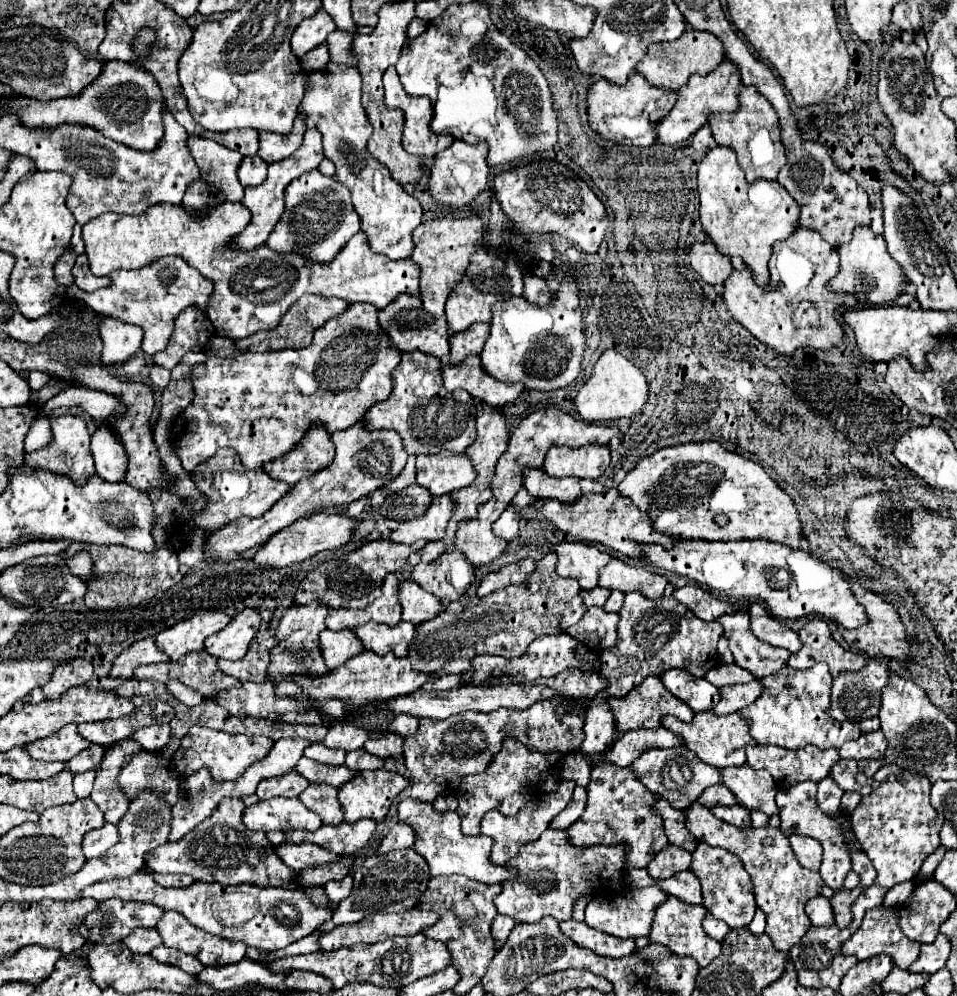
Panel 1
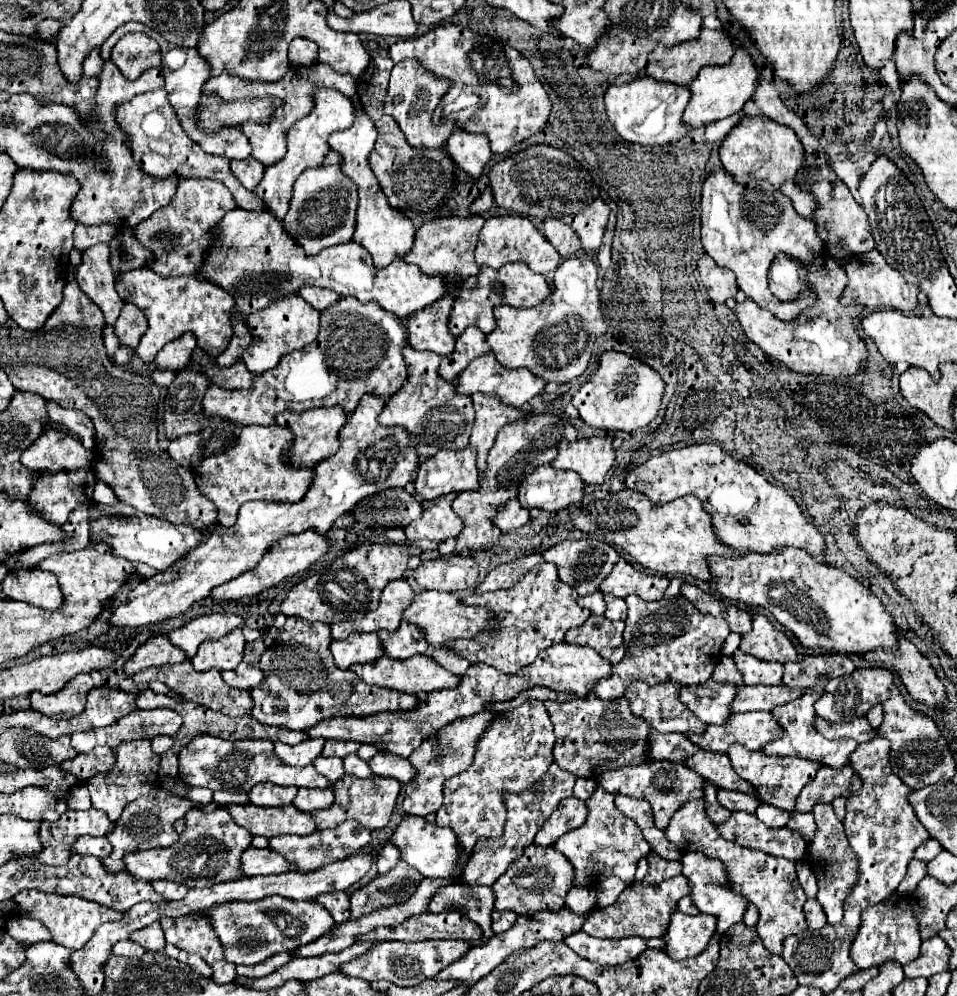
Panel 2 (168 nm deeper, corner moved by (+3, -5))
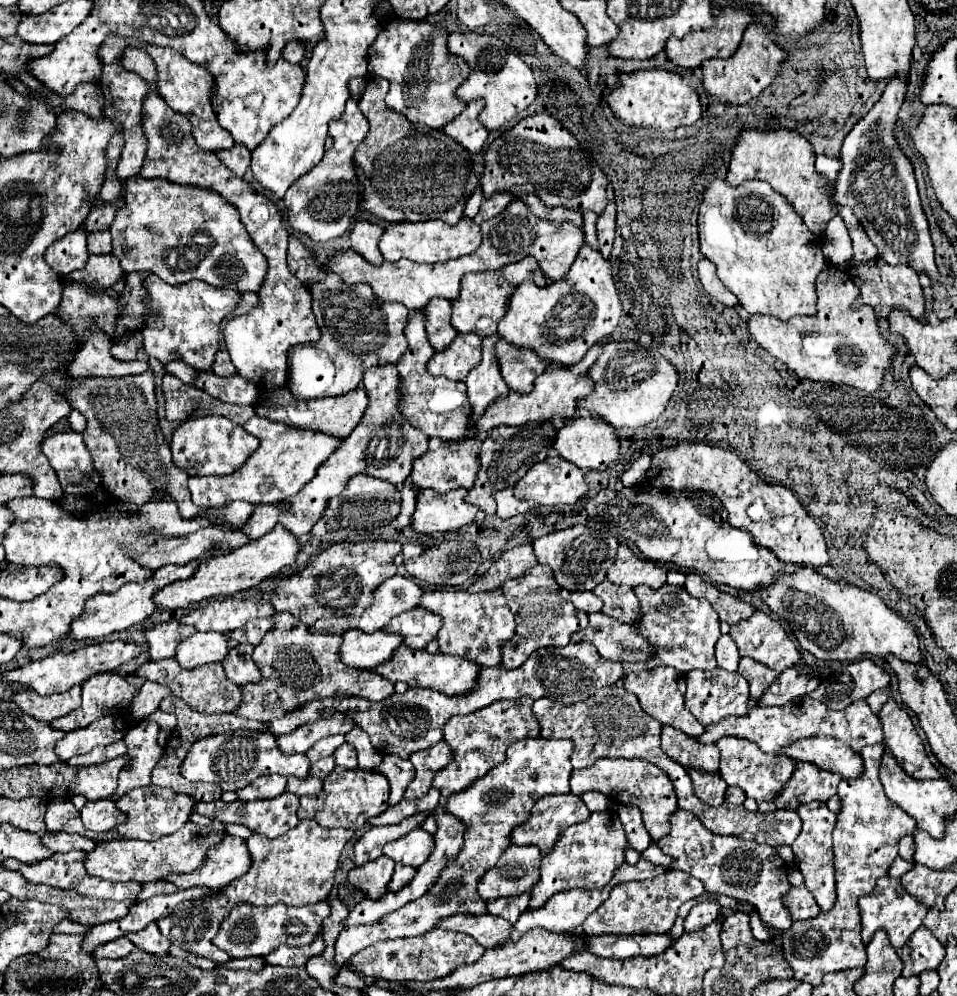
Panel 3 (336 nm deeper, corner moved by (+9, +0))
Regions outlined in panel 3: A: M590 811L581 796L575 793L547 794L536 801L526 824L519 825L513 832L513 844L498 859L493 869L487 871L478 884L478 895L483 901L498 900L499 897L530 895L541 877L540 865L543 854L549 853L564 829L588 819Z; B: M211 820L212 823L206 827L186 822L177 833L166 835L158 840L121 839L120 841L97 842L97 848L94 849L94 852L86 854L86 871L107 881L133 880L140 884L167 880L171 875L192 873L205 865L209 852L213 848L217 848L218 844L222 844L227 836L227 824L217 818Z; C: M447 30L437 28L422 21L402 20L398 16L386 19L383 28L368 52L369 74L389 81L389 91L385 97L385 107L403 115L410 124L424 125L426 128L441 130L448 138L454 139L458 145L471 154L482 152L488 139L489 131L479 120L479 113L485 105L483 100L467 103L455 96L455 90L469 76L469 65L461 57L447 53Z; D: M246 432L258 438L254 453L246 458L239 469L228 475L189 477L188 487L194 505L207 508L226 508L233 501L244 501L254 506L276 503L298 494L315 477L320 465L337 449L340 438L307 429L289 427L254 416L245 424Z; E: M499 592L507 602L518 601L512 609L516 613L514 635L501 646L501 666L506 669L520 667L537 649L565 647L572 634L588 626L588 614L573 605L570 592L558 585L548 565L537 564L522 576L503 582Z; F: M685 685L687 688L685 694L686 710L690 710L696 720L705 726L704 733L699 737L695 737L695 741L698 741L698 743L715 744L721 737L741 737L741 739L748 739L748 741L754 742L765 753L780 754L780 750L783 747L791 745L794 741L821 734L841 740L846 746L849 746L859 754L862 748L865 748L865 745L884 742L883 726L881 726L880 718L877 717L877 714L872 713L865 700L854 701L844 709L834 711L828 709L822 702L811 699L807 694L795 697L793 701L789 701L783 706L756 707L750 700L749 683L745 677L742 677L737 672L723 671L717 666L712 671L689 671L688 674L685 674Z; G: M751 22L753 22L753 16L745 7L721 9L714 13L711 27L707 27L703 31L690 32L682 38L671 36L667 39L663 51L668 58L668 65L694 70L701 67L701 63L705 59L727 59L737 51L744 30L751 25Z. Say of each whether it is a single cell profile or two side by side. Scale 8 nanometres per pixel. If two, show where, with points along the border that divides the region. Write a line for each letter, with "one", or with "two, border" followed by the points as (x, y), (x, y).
A: two, border (513, 844), (535, 845), (543, 853)
B: one
C: two, border (467, 104), (454, 117), (441, 130)
D: one
E: one
F: two, border (752, 704), (743, 715), (725, 716), (718, 722), (705, 726)
G: one

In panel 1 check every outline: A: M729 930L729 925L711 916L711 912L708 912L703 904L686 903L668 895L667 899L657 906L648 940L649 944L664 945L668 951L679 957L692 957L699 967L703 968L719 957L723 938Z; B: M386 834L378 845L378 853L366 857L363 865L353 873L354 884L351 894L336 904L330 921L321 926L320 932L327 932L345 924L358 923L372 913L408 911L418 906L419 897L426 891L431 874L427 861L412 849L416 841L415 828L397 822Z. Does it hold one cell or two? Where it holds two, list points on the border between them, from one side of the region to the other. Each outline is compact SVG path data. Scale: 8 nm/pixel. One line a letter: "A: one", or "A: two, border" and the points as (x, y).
A: two, border (707, 911), (701, 919), (702, 929), (708, 936), (721, 942)
B: two, border (411, 848), (399, 848), (377, 853)

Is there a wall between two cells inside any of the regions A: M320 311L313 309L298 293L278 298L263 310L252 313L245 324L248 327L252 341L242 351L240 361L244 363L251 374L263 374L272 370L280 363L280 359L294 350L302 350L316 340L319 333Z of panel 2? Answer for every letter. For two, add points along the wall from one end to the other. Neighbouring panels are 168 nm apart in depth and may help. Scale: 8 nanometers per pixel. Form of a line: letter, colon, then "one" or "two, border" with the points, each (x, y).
A: one

